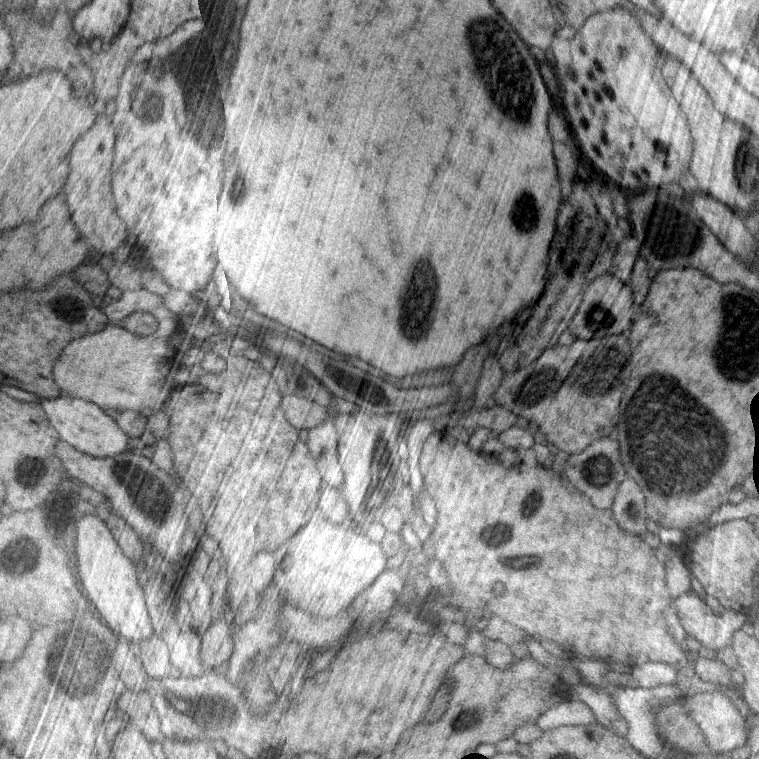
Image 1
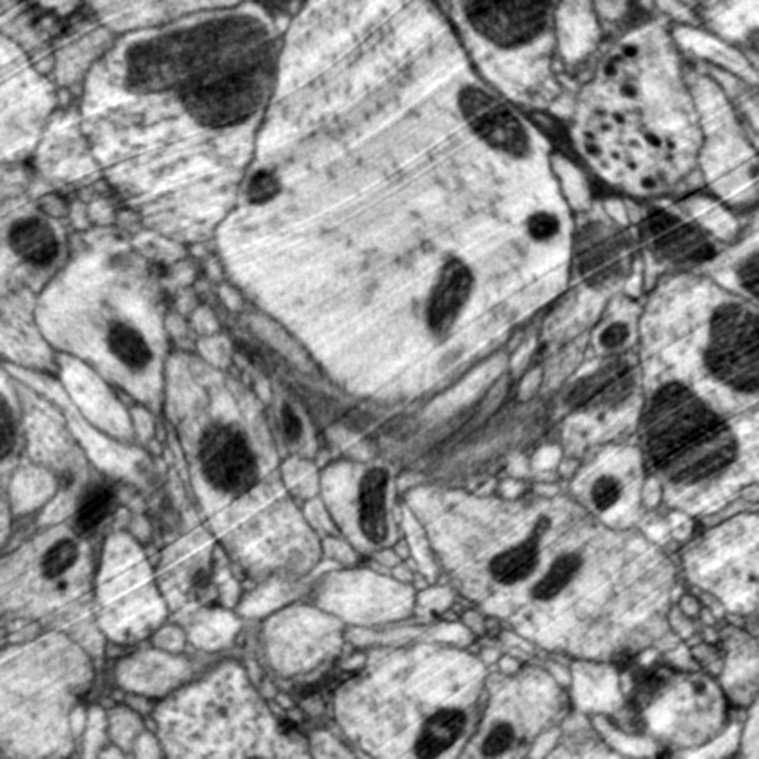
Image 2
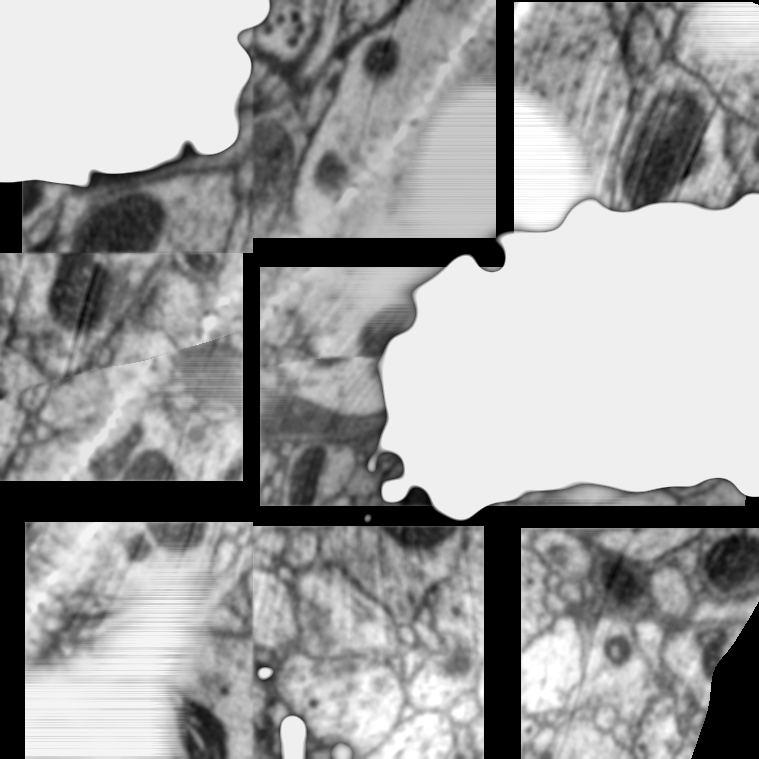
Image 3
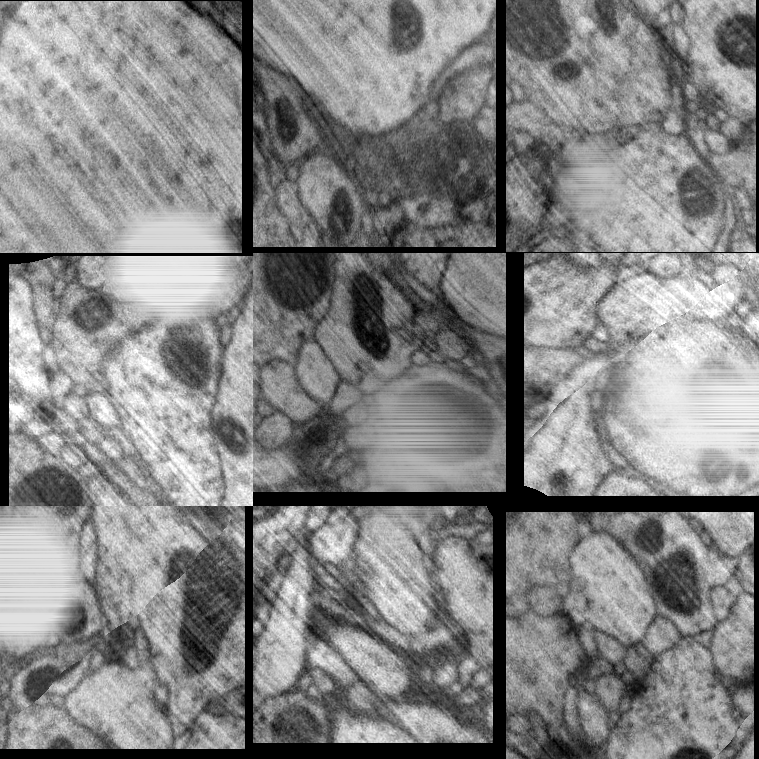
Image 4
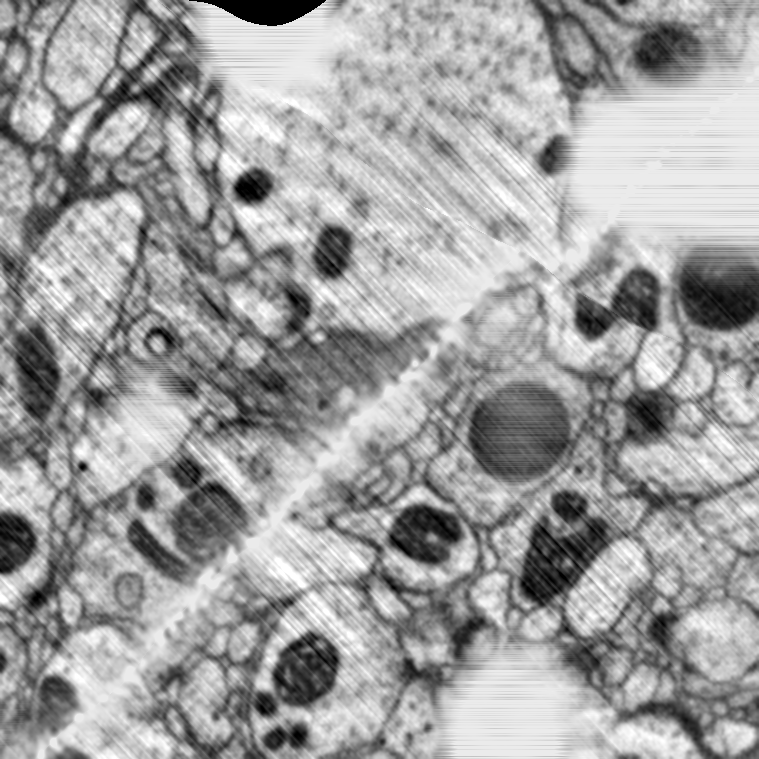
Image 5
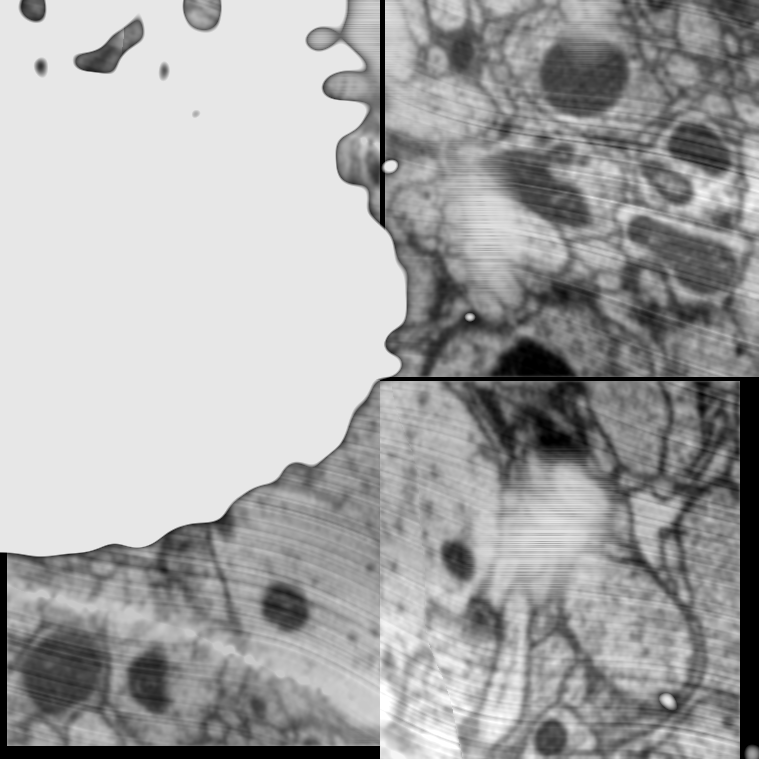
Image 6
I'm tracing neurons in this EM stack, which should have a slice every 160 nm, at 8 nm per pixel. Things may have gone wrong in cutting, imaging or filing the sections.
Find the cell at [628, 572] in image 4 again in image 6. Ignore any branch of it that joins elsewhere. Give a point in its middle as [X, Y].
[529, 240]

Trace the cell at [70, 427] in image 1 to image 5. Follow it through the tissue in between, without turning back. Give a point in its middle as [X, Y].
[658, 354]

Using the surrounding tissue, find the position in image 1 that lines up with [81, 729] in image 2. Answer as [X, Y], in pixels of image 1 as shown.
[95, 732]

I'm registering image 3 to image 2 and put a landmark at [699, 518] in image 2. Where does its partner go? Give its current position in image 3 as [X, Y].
[9, 404]

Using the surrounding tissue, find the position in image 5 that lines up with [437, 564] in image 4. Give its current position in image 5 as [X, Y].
[36, 61]

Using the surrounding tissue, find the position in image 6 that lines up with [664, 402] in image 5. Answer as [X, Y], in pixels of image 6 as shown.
[446, 60]

